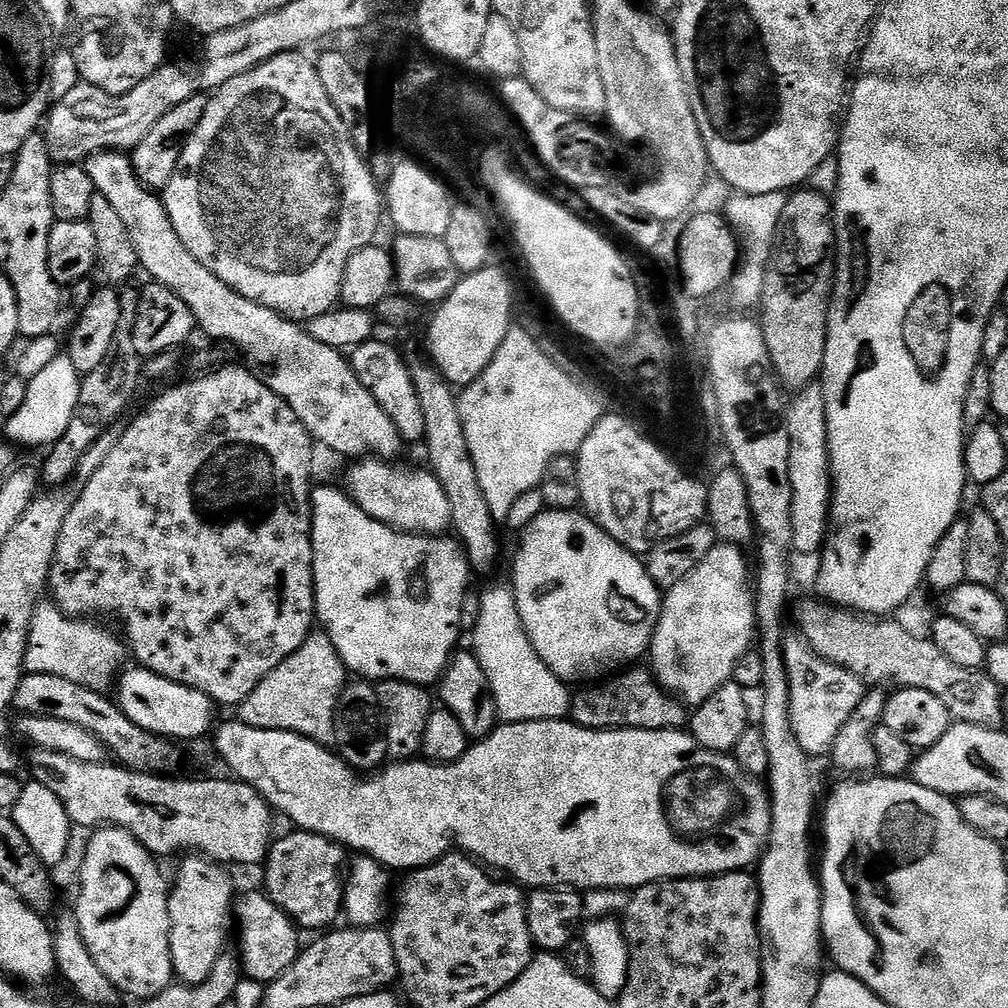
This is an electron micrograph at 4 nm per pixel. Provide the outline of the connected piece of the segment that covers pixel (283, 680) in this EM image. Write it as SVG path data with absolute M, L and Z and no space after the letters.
M313 630L286 658L286 662L279 664L238 706L239 723L254 726L262 730L286 730L299 736L328 746L335 741L334 718L338 698L342 690L349 683L350 673L345 668L338 650L334 650L334 642L322 630Z

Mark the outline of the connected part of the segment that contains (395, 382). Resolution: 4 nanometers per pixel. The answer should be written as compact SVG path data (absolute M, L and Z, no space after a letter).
M379 338L367 340L365 344L351 349L350 359L354 374L358 374L358 382L362 382L362 386L366 386L370 394L374 394L378 406L382 406L382 410L386 410L386 415L390 417L390 422L398 426L400 437L406 442L423 441L426 434L426 414L422 414L422 405L414 390L409 361L400 357L400 352L394 345Z

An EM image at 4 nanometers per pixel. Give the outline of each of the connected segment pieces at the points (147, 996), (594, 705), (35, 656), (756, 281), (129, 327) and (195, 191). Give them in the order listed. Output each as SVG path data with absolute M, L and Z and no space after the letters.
M101 826L95 829L89 836L92 837L89 838L88 845L84 848L84 861L80 864L80 897L77 898L76 905L74 905L78 926L82 930L82 942L86 942L86 950L90 950L90 958L94 958L98 970L102 970L102 974L106 974L106 978L110 978L110 982L114 982L114 986L120 993L125 997L133 996L137 1002L152 1000L158 994L162 994L162 990L166 990L174 983L172 959L170 958L169 881L164 881L164 876L160 873L159 866L156 865L159 864L157 857L147 852L138 842L138 838L134 838L134 834L130 834L126 829Z
M632 666L599 682L581 687L573 695L570 719L583 728L645 728L680 730L689 723L690 712L675 696L664 691L647 667Z
M41 603L34 614L28 635L25 669L28 672L58 674L58 678L70 678L70 682L78 682L96 692L107 693L125 667L126 644L119 635L112 636L111 630L100 624L103 623L68 616L55 603Z
M785 192L752 196L732 194L726 204L725 220L732 225L736 234L742 237L743 244L741 262L737 267L736 275L730 281L732 300L740 307L737 309L755 309L759 305L762 298L765 270L768 268L769 258L772 256L773 238L776 236L778 222L785 210L787 197Z
M134 287L120 292L120 325L114 334L114 342L98 370L90 370L80 381L78 406L74 410L74 418L70 418L70 426L66 426L66 434L57 444L51 445L48 457L42 467L42 480L49 489L56 490L68 479L76 476L82 456L86 454L94 442L106 429L117 423L116 419L127 410L140 388L140 372L142 376L142 358L134 346L134 318L140 301L139 291Z
M287 52L270 58L262 66L250 70L246 74L238 74L238 78L226 82L226 86L215 89L211 93L206 114L202 122L194 130L194 134L184 144L182 158L178 158L178 170L174 170L174 178L162 190L162 199L166 206L166 214L170 214L170 222L174 222L174 230L178 238L182 238L182 246L210 270L226 286L238 290L246 298L258 302L262 306L270 306L270 310L281 312L290 320L307 322L337 307L342 290L342 274L346 270L346 262L358 250L377 239L376 231L380 228L380 212L382 216L382 188L376 185L372 172L368 169L365 157L354 146L348 133L348 127L342 122L338 110L330 102L326 90L322 90L322 82L316 73L316 65L307 60L300 52Z

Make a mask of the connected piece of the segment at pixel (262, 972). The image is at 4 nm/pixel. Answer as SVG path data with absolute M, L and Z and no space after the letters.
M263 891L248 892L234 904L234 924L240 927L238 959L245 977L271 982L277 980L300 956L302 943L297 925Z

